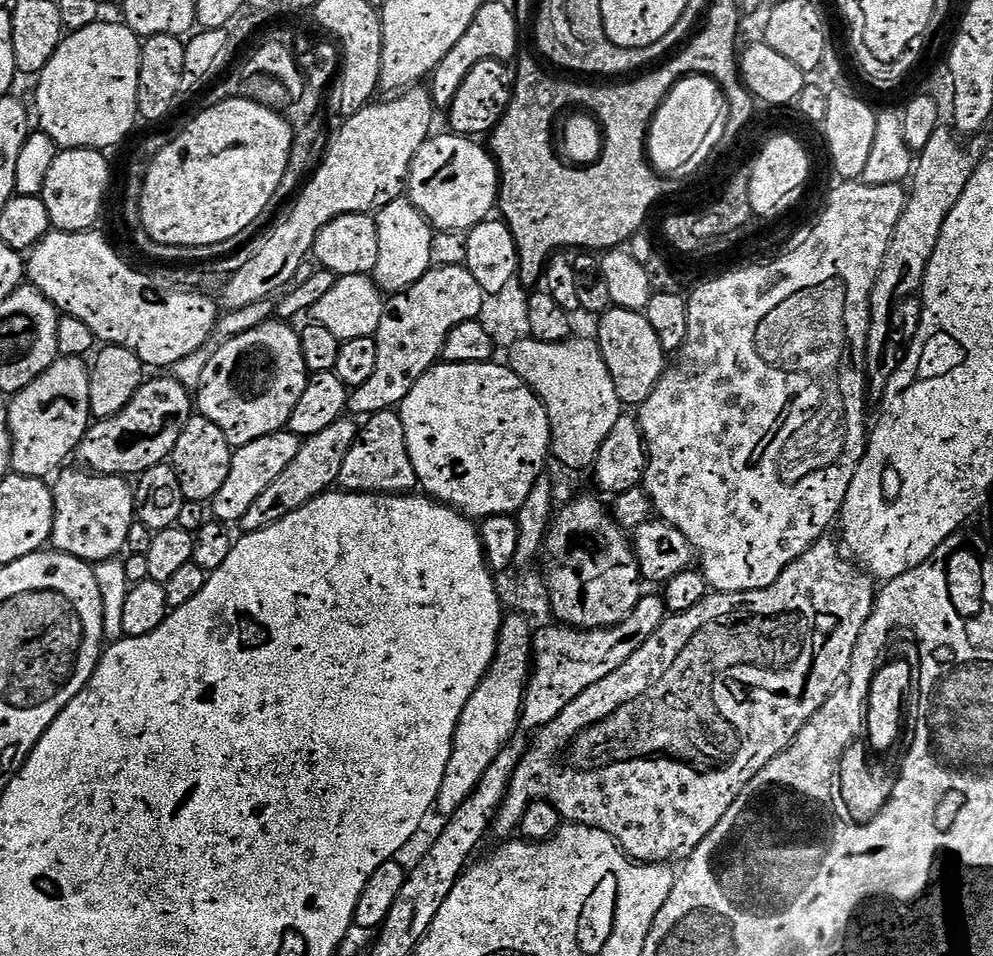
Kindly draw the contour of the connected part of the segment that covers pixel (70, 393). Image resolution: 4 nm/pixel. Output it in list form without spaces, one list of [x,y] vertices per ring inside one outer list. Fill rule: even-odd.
[[[59,357],[39,378],[11,397],[8,404],[8,428],[12,440],[11,469],[15,475],[45,479],[48,474],[53,475],[68,456],[70,458],[75,453],[92,420],[89,410],[90,376],[89,365],[83,357]]]

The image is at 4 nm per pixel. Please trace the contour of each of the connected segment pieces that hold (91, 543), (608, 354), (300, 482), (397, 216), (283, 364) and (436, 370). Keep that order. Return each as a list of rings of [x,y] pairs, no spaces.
[[[87,470],[77,471],[61,471],[55,477],[56,484],[51,485],[54,498],[51,547],[67,556],[76,556],[89,562],[119,557],[125,551],[130,526],[134,522],[133,485],[123,476],[97,475]]]
[[[615,306],[601,313],[597,323],[596,341],[607,369],[610,370],[615,393],[618,394],[621,405],[634,408],[643,404],[668,364],[657,334],[643,313]]]
[[[341,418],[334,422],[334,426],[326,426],[322,434],[307,437],[301,443],[298,454],[294,454],[294,462],[290,462],[290,466],[286,466],[286,470],[282,470],[282,474],[278,474],[278,478],[274,478],[274,482],[270,482],[266,490],[262,490],[250,510],[242,514],[238,522],[238,528],[241,528],[239,531],[244,534],[261,532],[274,522],[286,518],[286,514],[294,514],[294,510],[306,506],[306,502],[329,491],[340,479],[342,462],[346,462],[346,454],[350,454],[350,446],[354,446],[357,431],[358,424],[355,419]]]
[[[407,198],[390,202],[375,213],[374,219],[378,230],[378,266],[374,273],[376,286],[384,294],[405,292],[433,267],[430,248],[434,229]]]
[[[279,318],[267,320],[262,326],[254,326],[254,330],[246,330],[246,334],[230,338],[230,342],[226,342],[226,346],[210,358],[206,370],[202,370],[202,378],[194,392],[195,407],[199,415],[214,422],[214,426],[226,434],[226,442],[234,450],[258,438],[285,431],[290,414],[294,414],[294,406],[298,406],[298,398],[302,398],[302,390],[306,390],[310,371],[303,358],[300,333],[291,326],[291,323]]]
[[[437,363],[414,382],[414,390],[406,394],[398,409],[419,487],[433,500],[463,512],[476,522],[487,516],[511,516],[519,512],[522,502],[526,502],[530,490],[545,473],[544,463],[550,460],[552,447],[546,406],[518,373],[496,363]]]

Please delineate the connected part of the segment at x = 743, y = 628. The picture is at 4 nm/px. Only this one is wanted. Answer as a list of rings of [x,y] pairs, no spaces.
[[[821,538],[810,545],[793,564],[782,570],[774,583],[762,590],[713,591],[704,596],[698,606],[669,615],[662,622],[662,626],[658,626],[658,630],[654,630],[654,634],[650,634],[650,638],[646,638],[646,642],[642,642],[642,646],[638,646],[638,650],[634,650],[634,654],[630,654],[630,658],[626,658],[626,662],[622,662],[618,670],[614,670],[614,674],[606,674],[602,682],[594,682],[590,690],[578,694],[578,698],[574,698],[574,702],[570,702],[570,706],[566,706],[566,710],[562,710],[562,714],[558,714],[554,722],[539,729],[538,734],[533,735],[536,737],[531,737],[528,751],[514,770],[504,804],[496,813],[494,832],[504,836],[500,838],[511,837],[520,827],[520,819],[526,806],[530,806],[535,800],[545,800],[558,810],[558,814],[565,821],[602,830],[610,839],[615,840],[625,856],[633,861],[671,865],[672,860],[683,862],[692,856],[702,838],[706,838],[706,834],[710,834],[710,830],[714,830],[714,826],[722,822],[726,810],[734,806],[738,794],[746,790],[748,783],[775,756],[782,754],[792,745],[802,726],[806,726],[806,722],[810,722],[810,718],[814,718],[814,714],[822,710],[830,694],[836,691],[848,676],[848,667],[852,661],[854,646],[862,634],[862,626],[866,626],[866,622],[872,619],[872,609],[876,607],[878,584],[861,565],[845,555],[837,541],[836,545],[828,539]]]

